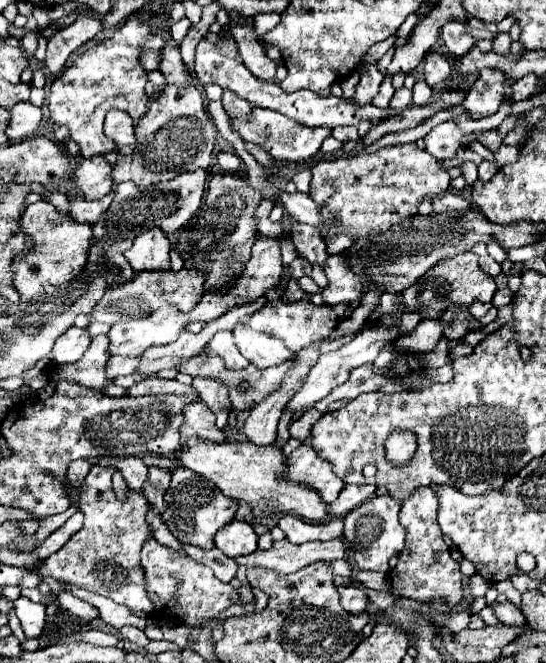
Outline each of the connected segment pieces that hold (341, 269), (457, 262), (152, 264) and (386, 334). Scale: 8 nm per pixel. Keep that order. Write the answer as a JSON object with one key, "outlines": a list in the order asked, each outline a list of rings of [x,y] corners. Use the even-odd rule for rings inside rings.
{"outlines":[[[[343,255],[329,257],[324,265],[324,271],[329,279],[327,287],[323,287],[321,297],[325,299],[327,305],[337,305],[337,303],[357,303],[361,295],[367,291],[361,285],[359,275],[353,275],[351,269],[347,267]]],[[[467,251],[463,255],[455,255],[453,259],[445,259],[443,263],[437,263],[431,267],[423,277],[417,279],[411,287],[407,287],[401,297],[405,311],[403,313],[421,313],[423,319],[439,319],[447,305],[459,303],[459,305],[471,305],[471,301],[491,301],[493,293],[497,291],[493,277],[485,275],[477,263],[477,255]]],[[[159,229],[137,235],[133,247],[127,251],[127,261],[131,263],[135,273],[167,271],[169,269],[169,239]]],[[[367,327],[367,329],[359,331],[357,337],[355,337],[351,343],[343,345],[341,349],[337,349],[337,351],[333,351],[333,353],[321,355],[321,357],[317,359],[315,367],[311,367],[311,371],[309,371],[305,383],[301,385],[301,389],[299,389],[299,391],[291,397],[291,401],[285,405],[285,411],[299,413],[299,411],[311,409],[319,399],[327,397],[327,395],[333,391],[333,387],[345,383],[345,379],[347,379],[347,375],[349,375],[349,371],[351,371],[353,367],[359,367],[359,365],[363,365],[363,363],[371,363],[371,361],[375,361],[377,351],[379,351],[387,341],[393,341],[395,337],[397,337],[397,329]]]]}

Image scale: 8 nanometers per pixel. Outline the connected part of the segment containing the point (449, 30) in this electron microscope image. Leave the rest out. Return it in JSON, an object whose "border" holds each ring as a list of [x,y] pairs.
{"border":[[[445,23],[441,27],[441,39],[451,55],[463,55],[471,45],[475,45],[475,39],[465,31],[463,23]]]}

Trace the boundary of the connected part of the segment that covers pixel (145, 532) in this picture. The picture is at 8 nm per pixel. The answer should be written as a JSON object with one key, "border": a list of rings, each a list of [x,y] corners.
{"border":[[[93,465],[79,493],[73,493],[71,485],[65,483],[69,497],[79,497],[79,511],[85,513],[85,525],[57,553],[49,555],[39,571],[45,577],[61,579],[91,593],[109,597],[115,603],[129,607],[133,615],[147,619],[155,613],[155,603],[147,591],[140,550],[143,543],[153,537],[145,521],[149,505],[147,499],[137,491],[131,491],[127,501],[119,501],[111,483],[115,471],[115,467]]]}

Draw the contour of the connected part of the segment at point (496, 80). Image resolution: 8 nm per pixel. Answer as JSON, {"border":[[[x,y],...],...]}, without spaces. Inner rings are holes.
{"border":[[[501,69],[481,71],[471,91],[467,91],[463,107],[477,117],[497,113],[497,109],[505,101],[505,83],[507,83],[507,73]]]}

